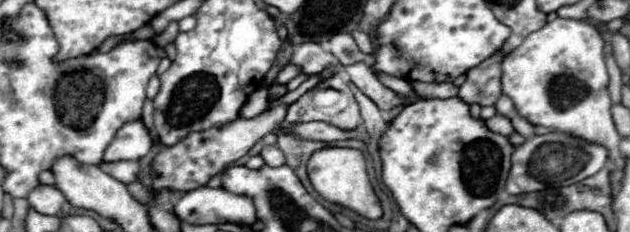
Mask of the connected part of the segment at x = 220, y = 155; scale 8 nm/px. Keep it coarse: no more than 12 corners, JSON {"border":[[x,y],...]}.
{"border":[[287,114],[189,134],[153,160],[153,190],[205,186]]}

